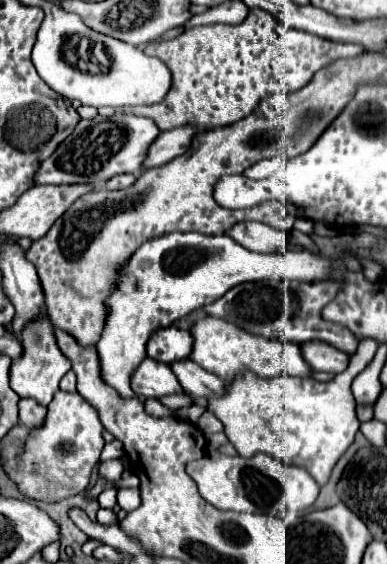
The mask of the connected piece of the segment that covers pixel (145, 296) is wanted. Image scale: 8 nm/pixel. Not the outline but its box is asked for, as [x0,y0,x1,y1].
[98,233,330,397]

